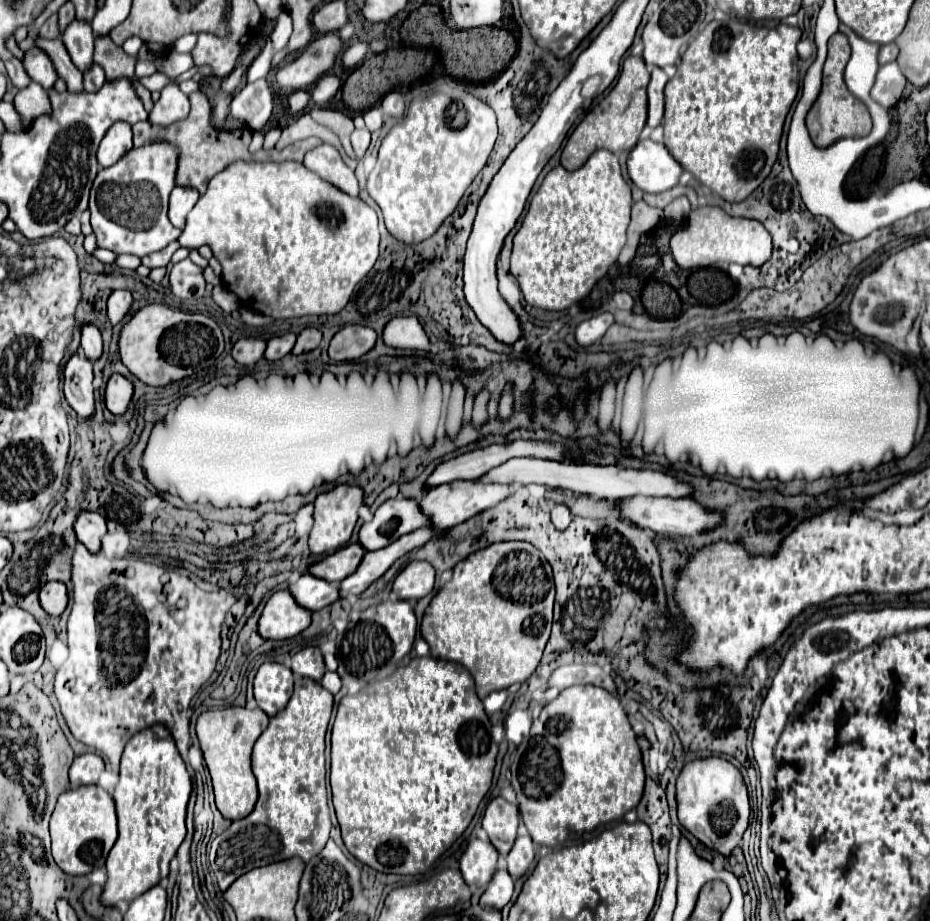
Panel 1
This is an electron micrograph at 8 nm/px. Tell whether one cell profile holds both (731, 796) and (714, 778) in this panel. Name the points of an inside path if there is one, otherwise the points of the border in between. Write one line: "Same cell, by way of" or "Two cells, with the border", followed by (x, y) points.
Same cell, by way of (722, 788)

